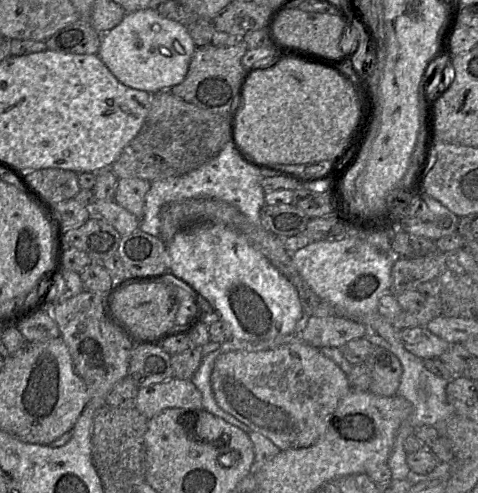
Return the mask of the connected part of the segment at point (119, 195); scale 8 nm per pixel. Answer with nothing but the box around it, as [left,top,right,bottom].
[114,178,151,222]

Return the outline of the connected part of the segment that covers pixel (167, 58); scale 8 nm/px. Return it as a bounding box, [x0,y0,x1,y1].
[98,9,195,94]

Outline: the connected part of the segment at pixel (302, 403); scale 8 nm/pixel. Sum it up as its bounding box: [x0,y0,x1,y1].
[211,341,351,451]

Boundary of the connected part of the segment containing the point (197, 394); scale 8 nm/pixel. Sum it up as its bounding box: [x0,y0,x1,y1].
[135,378,203,419]

